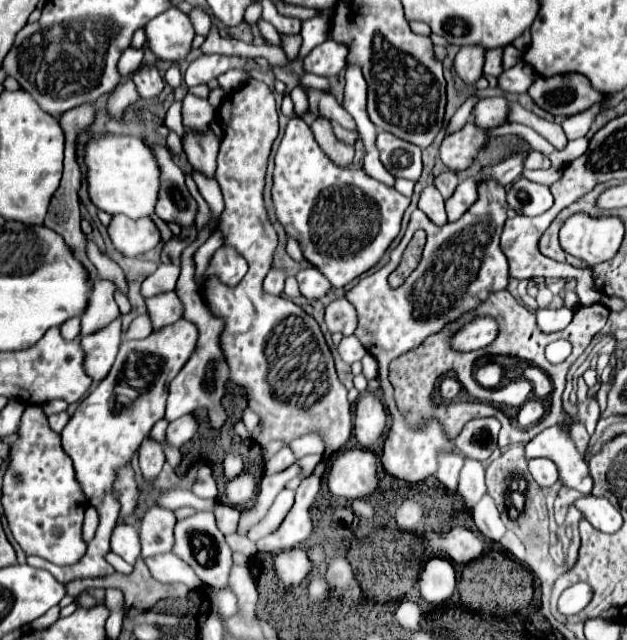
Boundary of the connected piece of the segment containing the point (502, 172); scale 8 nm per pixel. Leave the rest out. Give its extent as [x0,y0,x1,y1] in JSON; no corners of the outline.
[483,151,527,183]

